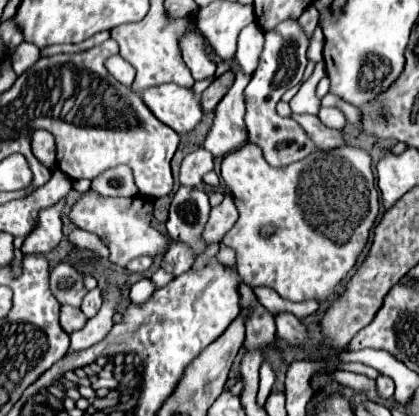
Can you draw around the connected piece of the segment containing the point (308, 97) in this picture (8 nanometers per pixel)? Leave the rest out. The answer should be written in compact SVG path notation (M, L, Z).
M316 64L312 76L308 78L308 82L304 82L298 90L298 94L290 100L290 108L296 114L318 114L320 110L320 98L316 96L316 84L318 80L324 76L324 64Z

